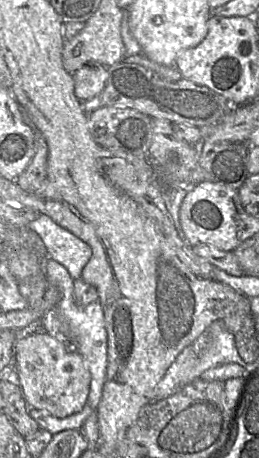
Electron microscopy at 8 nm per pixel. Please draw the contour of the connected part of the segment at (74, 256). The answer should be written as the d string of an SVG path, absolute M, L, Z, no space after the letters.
M43 213L37 214L28 226L41 237L47 257L65 266L73 279L82 277L82 271L92 256L87 243Z

